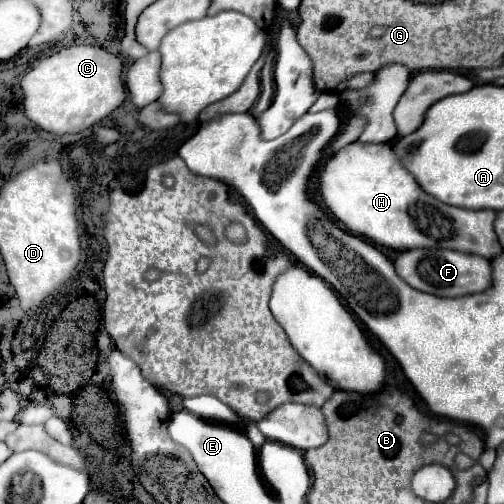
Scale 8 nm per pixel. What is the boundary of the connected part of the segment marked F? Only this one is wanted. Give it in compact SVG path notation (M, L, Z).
M416 248L416 252L402 252L394 264L398 276L412 288L440 298L458 298L466 294L476 294L492 286L492 264L482 256L464 256L462 252L448 252L436 248Z

